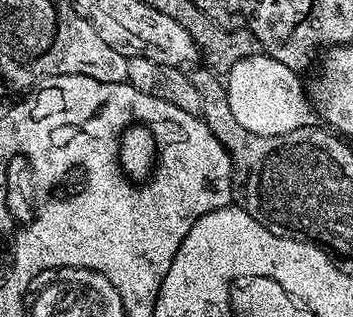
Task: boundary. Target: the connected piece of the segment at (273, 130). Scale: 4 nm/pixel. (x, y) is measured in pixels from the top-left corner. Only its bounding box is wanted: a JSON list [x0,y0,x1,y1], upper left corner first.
[225,52,317,137]

